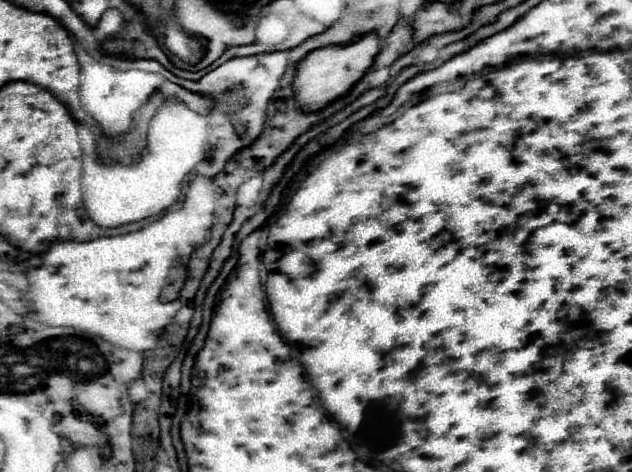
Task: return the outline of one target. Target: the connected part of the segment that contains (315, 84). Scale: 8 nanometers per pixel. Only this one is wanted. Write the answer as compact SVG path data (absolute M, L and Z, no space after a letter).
M364 35L360 41L346 47L322 47L312 51L304 61L298 63L294 77L294 99L304 113L314 113L330 105L332 101L348 95L352 87L364 77L364 73L374 65L374 57L382 49L382 39L378 35Z

